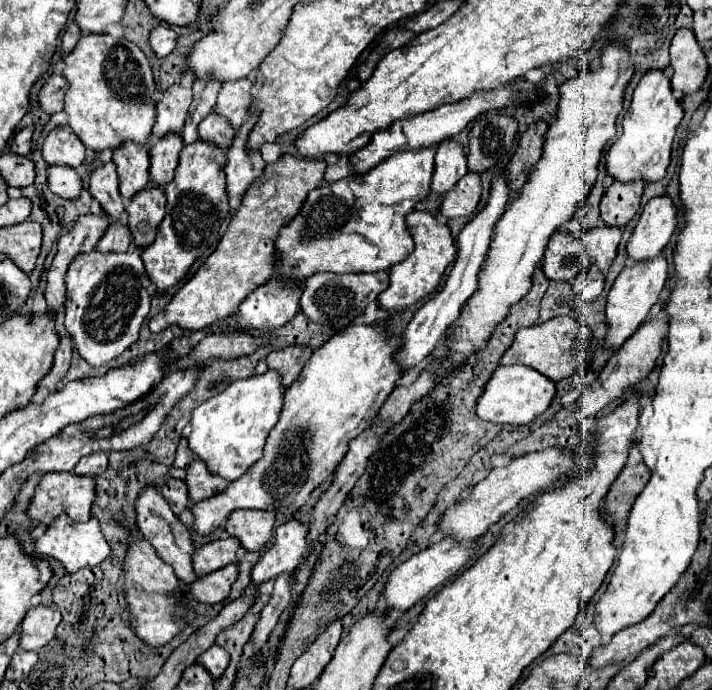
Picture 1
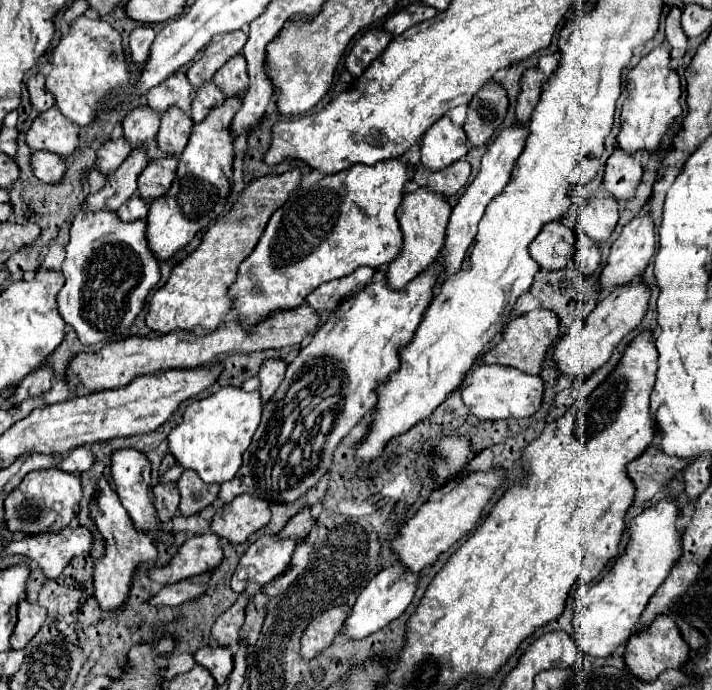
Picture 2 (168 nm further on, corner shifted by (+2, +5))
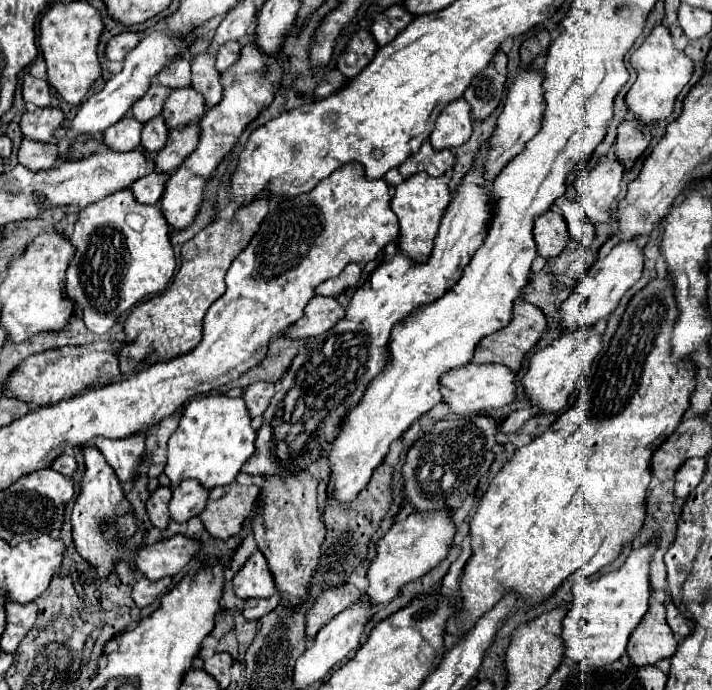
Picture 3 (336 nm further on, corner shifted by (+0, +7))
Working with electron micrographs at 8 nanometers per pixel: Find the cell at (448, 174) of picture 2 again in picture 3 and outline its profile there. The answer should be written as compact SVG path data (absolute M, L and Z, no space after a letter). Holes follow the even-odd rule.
M426 139L420 147L418 153L414 153L410 159L406 159L398 171L402 177L410 177L418 171L426 171L428 175L432 177L440 177L444 173L450 173L452 167L454 167L454 161L456 157L448 151L448 149L440 149L440 151L434 151L434 147L430 145L430 141Z

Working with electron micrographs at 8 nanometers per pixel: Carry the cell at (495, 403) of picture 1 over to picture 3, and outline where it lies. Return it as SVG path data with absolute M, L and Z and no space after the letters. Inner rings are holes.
M468 363L458 369L446 371L440 377L440 393L442 401L450 407L454 415L480 415L490 409L504 407L514 401L516 387L514 387L514 373L504 365L474 365Z

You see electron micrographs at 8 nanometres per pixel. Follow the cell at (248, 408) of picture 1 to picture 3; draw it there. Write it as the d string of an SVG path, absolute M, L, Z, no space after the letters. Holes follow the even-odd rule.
M214 395L190 401L178 429L168 439L168 461L164 475L170 479L170 489L178 487L184 479L196 479L204 489L230 485L254 453L256 431L250 421L252 419L242 397L230 399L224 395Z

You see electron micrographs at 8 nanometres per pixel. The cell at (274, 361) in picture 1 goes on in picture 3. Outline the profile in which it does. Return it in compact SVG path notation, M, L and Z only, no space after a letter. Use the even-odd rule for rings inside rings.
M262 381L262 383L254 383L250 387L244 389L242 393L242 399L246 401L246 407L248 407L248 413L252 417L258 417L258 415L264 415L264 411L268 409L268 403L274 395L274 389L276 385L270 383L270 381Z

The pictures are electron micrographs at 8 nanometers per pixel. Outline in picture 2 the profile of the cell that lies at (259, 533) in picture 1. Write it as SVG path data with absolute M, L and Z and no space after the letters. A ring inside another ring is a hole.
M240 495L212 519L212 533L230 543L244 543L252 533L270 523L270 507L252 495Z

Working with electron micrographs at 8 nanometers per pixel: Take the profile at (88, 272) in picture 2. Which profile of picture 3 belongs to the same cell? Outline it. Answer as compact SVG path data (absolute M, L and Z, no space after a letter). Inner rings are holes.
M154 171L138 179L130 187L132 191L120 189L82 209L74 225L70 241L76 247L76 255L68 267L66 289L70 299L82 307L84 323L92 333L108 333L124 311L150 295L162 293L174 275L176 261L170 245L170 227L160 205L152 205L160 201L166 181L166 173Z

